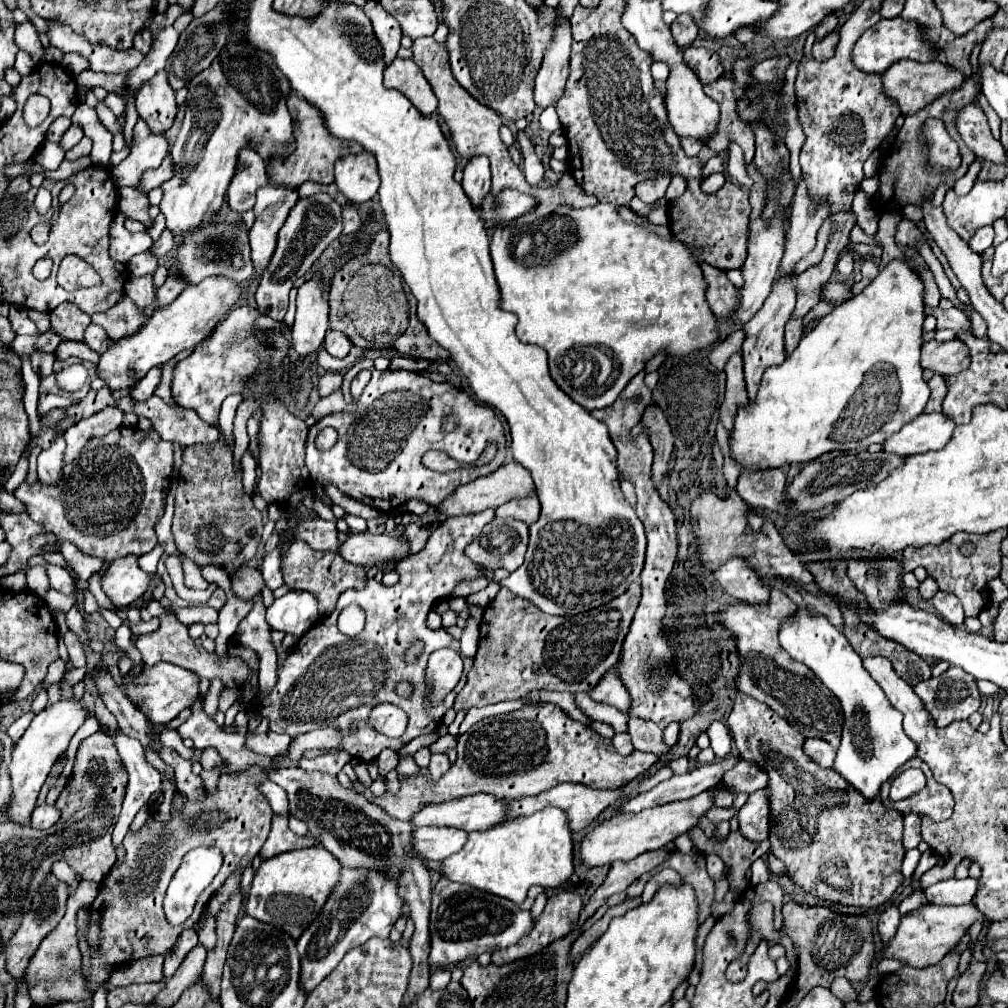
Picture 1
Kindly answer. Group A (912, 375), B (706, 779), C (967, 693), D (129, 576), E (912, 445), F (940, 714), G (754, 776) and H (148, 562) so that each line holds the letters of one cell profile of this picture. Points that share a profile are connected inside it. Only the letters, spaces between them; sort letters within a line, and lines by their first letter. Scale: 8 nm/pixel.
A
B
C F
D
E
G
H

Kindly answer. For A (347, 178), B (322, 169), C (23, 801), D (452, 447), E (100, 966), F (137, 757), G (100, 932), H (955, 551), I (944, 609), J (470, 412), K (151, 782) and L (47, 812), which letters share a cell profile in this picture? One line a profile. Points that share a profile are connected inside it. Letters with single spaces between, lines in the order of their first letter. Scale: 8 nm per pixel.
A
B
C
D J
E G
F K
H
I
L

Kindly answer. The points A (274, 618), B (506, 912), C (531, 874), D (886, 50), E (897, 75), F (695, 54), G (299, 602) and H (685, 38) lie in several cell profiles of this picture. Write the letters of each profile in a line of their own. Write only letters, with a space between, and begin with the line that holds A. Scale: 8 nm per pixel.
A G
B
C
D
E
F
H

